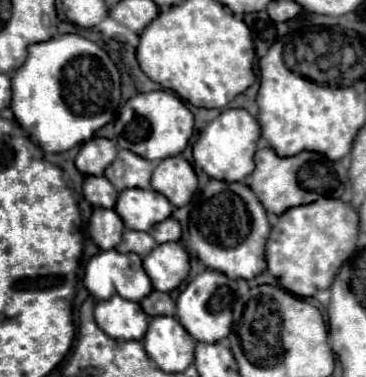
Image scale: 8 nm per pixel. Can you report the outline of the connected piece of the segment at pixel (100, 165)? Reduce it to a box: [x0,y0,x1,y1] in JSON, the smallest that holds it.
[76,138,118,176]

